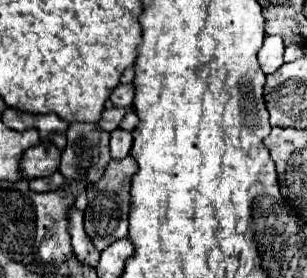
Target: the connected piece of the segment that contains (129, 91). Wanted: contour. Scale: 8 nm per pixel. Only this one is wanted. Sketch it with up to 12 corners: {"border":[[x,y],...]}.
{"border":[[120,83],[110,95],[114,107],[134,99],[134,83]]}

